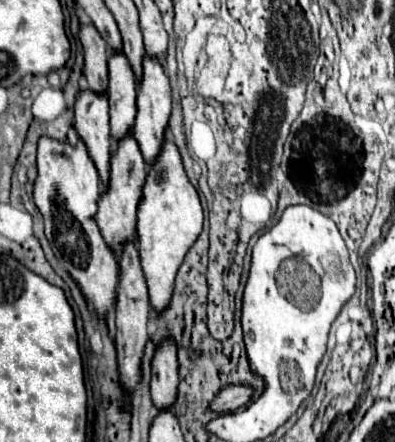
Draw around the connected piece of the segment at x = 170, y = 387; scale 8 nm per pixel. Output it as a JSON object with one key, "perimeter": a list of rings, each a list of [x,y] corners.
{"perimeter":[[[172,340],[162,342],[154,354],[150,392],[152,402],[158,410],[172,408],[178,396],[178,360],[176,360],[176,346]]]}

